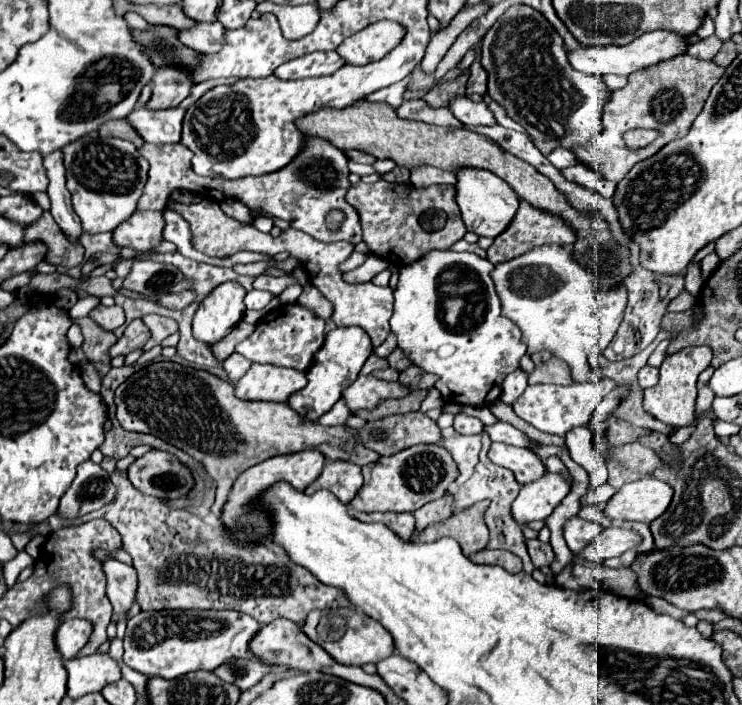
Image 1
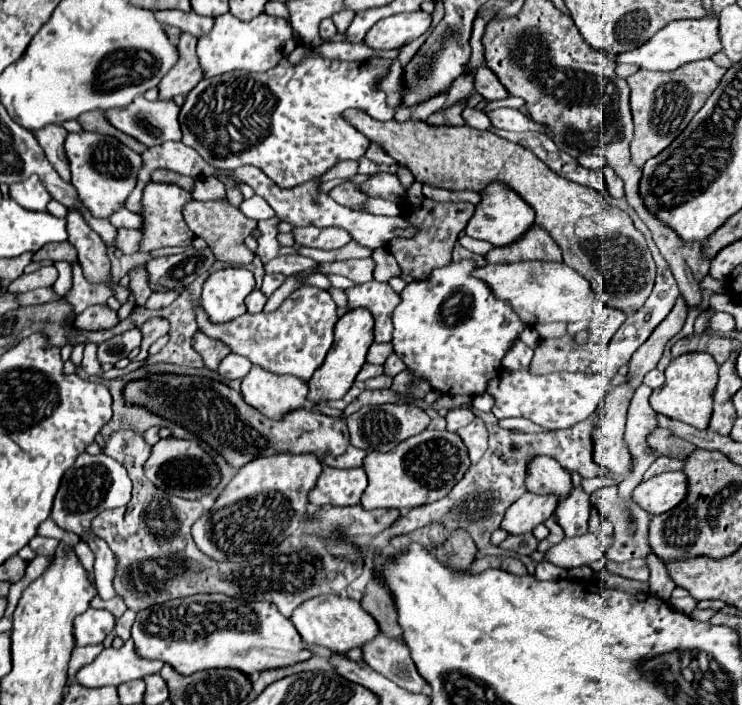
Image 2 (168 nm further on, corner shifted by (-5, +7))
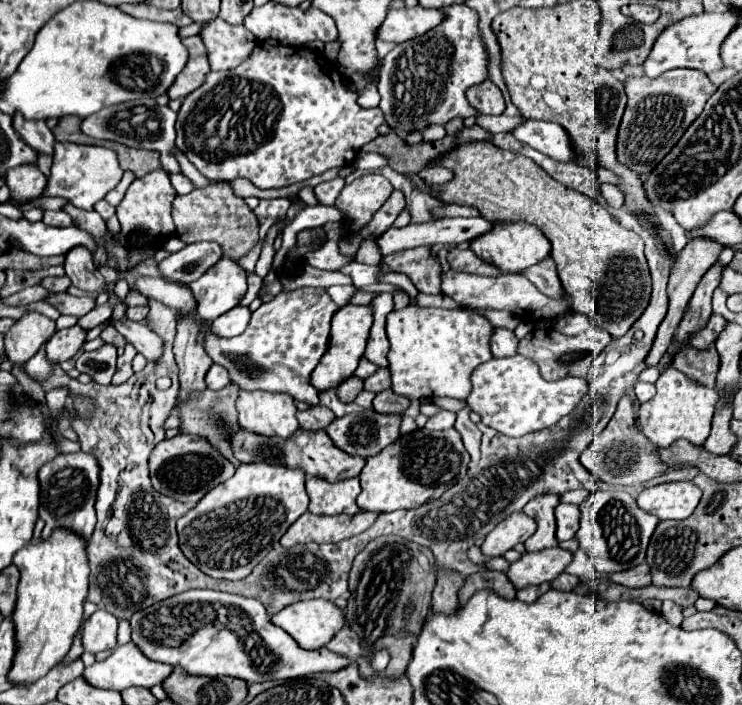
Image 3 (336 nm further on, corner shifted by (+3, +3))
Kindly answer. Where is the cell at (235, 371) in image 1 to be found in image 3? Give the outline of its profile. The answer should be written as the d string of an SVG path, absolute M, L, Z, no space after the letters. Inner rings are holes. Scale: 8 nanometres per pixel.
M214 363L214 365L208 369L208 373L206 373L206 385L208 385L208 389L218 391L218 389L226 387L228 383L230 383L228 371L226 371L224 367L220 367L220 365Z

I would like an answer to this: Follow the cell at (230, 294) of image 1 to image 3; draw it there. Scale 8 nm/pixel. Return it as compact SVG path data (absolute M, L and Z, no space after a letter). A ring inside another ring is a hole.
M220 259L188 287L198 301L198 317L212 321L240 303L246 293L246 271L238 261Z

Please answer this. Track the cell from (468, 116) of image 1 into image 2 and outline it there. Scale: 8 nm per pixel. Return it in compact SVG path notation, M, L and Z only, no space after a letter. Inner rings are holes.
M500 107L500 109L494 109L494 111L486 111L486 117L492 121L492 127L498 127L498 129L508 129L508 131L540 131L540 133L546 133L544 125L534 123L532 119L522 115L518 109Z

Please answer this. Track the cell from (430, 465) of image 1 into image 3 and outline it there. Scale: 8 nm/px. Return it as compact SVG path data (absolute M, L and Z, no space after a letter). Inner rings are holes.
M416 429L414 433L396 439L382 453L366 459L366 465L360 473L362 493L358 495L358 507L374 513L416 509L438 499L444 491L456 485L456 481L466 475L468 461L468 451L464 449L462 437L456 429Z

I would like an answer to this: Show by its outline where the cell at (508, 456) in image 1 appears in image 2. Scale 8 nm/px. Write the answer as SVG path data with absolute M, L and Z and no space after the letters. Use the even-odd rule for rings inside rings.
M538 455L528 461L526 489L532 493L556 493L560 499L564 499L572 489L570 473L552 457Z

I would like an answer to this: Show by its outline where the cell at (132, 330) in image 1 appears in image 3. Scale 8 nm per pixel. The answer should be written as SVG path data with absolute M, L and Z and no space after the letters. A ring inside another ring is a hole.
M104 345L96 351L84 351L76 359L76 369L80 373L86 373L92 377L94 383L98 385L108 385L114 371L116 371L116 347L114 345Z

